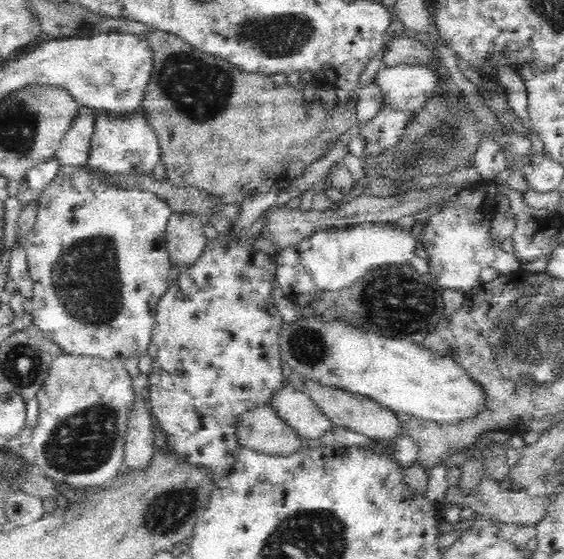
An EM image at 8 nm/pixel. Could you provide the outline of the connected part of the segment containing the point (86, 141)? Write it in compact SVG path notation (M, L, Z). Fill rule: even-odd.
M90 109L80 110L74 125L66 133L54 158L62 165L85 165L89 161L91 140L94 134L95 113Z

